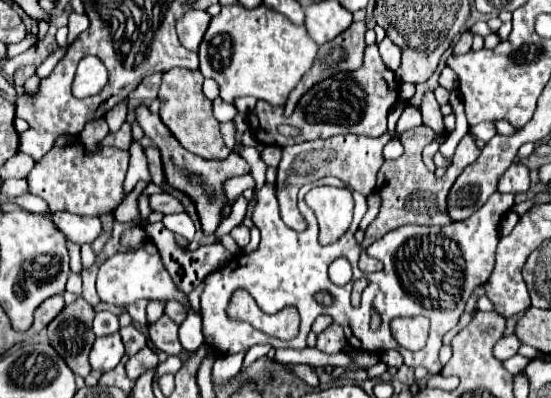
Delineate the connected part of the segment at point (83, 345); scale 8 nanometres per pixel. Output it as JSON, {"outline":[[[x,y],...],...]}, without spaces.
{"outline":[[[80,296],[76,302],[66,304],[62,308],[62,314],[58,314],[58,318],[48,324],[50,346],[54,346],[70,370],[82,378],[92,372],[88,354],[90,346],[96,340],[96,334],[92,330],[94,314],[94,308]]]}

